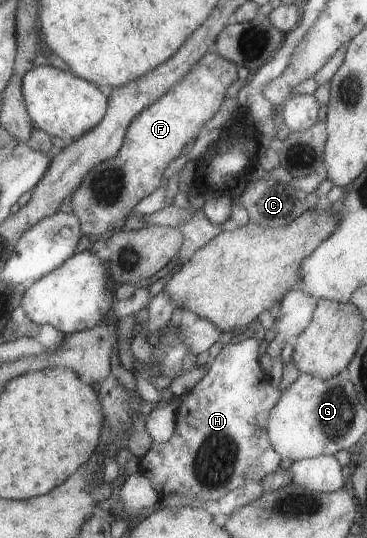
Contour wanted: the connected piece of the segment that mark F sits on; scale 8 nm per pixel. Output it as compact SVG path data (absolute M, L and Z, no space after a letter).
M208 50L159 100L133 117L117 154L93 166L70 196L72 213L79 219L83 236L102 238L124 228L132 208L160 186L167 165L178 159L185 144L202 134L205 123L219 110L227 87L236 79L236 66Z

